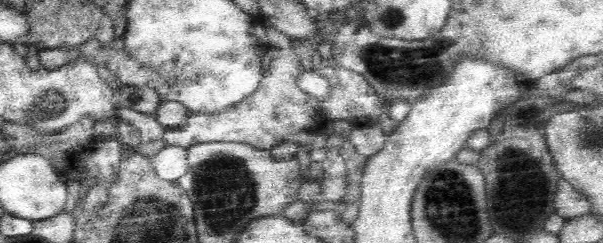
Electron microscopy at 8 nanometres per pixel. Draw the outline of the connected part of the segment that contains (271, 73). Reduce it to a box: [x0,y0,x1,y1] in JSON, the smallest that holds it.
[163,29,317,151]

